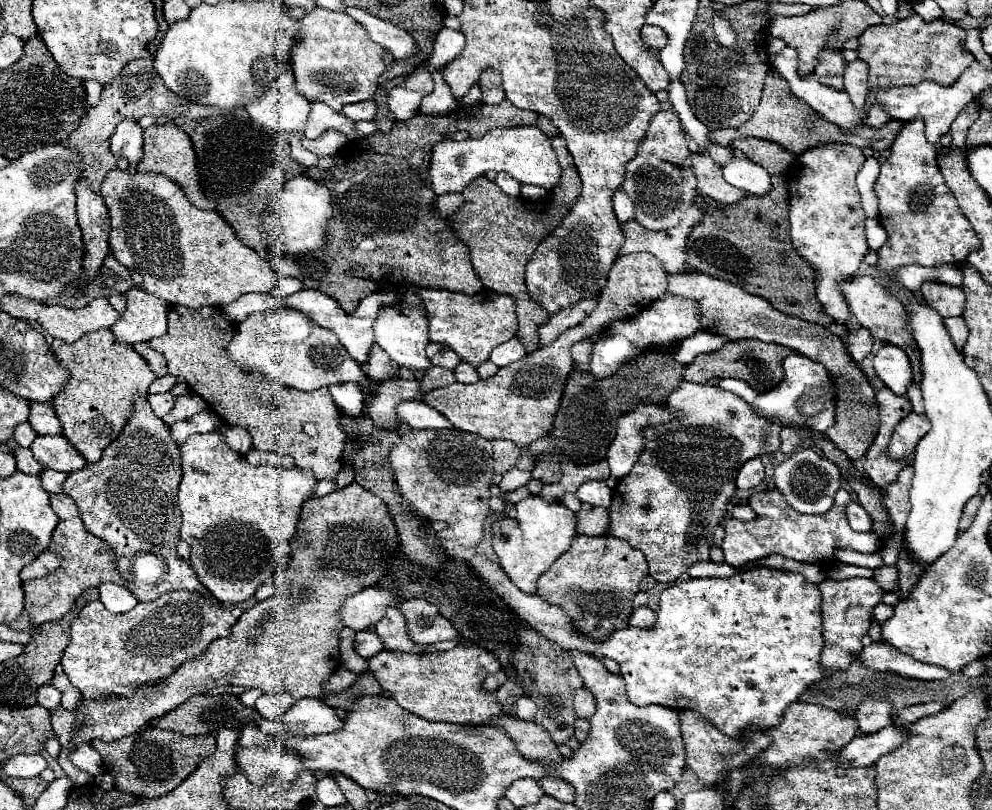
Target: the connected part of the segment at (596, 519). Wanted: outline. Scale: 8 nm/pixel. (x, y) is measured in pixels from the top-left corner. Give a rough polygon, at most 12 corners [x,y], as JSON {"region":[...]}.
{"region":[[583,505],[579,533],[607,535],[607,509]]}

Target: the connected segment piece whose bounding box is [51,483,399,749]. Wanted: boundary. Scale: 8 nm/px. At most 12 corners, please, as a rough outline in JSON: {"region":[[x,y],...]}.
{"region":[[359,483],[305,501],[277,595],[131,699],[51,711],[121,739],[219,685],[321,699],[339,609],[399,535]]}

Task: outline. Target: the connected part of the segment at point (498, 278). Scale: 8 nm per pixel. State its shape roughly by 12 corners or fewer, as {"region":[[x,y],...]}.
{"region":[[565,139],[545,199],[505,195],[485,175],[449,219],[483,287],[515,297],[517,337],[533,353],[549,315],[525,265],[581,193]]}

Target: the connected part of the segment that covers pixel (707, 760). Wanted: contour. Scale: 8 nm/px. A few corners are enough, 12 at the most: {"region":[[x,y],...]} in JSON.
{"region":[[681,711],[687,767],[715,785],[753,761],[771,735],[731,739],[697,711]]}

